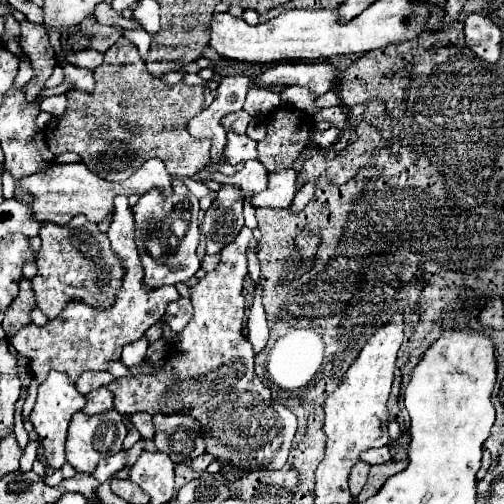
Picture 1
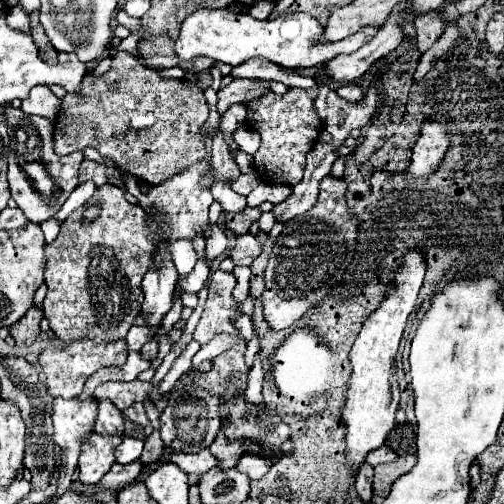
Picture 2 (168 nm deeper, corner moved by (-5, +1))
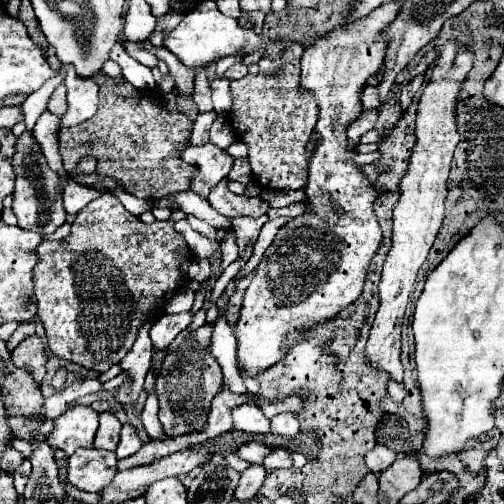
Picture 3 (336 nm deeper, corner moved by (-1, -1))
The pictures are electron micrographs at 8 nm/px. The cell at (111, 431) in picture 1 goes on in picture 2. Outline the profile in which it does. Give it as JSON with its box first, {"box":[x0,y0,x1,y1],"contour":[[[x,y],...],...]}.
{"box":[78,434,120,484],"contour":[[[92,434],[86,444],[82,444],[82,454],[78,458],[78,472],[82,484],[98,484],[102,476],[116,462],[114,450],[120,442],[120,436],[100,436]]]}

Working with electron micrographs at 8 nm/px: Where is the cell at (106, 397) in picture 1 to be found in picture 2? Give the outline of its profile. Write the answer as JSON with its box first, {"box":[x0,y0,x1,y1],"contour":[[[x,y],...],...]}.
{"box":[96,402,124,434],"contour":[[[98,402],[100,410],[98,410],[98,420],[96,420],[96,432],[98,434],[124,434],[124,416],[122,412],[112,406],[112,402]]]}

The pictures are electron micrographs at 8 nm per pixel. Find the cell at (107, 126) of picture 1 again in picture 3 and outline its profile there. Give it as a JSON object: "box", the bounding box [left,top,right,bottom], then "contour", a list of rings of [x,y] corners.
{"box":[60,76,198,200],"contour":[[[106,76],[100,86],[98,112],[86,122],[60,128],[60,156],[64,168],[72,174],[82,156],[92,154],[98,160],[98,170],[76,178],[79,184],[90,187],[106,176],[114,176],[130,194],[144,200],[156,200],[190,188],[192,178],[198,172],[196,166],[186,164],[178,154],[178,146],[190,142],[192,126],[194,120],[190,116],[180,114],[178,110],[166,110],[150,90],[144,94],[144,90],[136,90],[124,78]]]}

